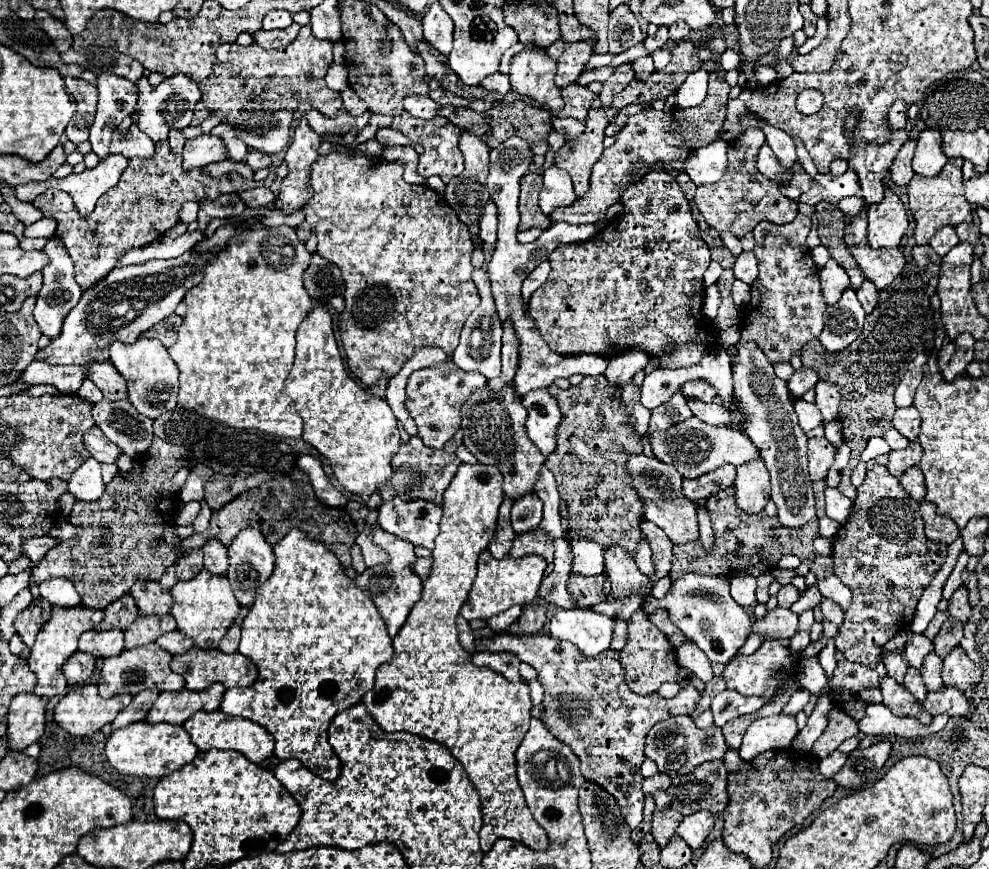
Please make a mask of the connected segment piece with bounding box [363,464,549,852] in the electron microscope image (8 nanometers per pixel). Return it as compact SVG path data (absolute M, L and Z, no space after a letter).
M459 464L455 478L451 480L449 488L443 494L443 518L441 518L441 532L435 538L433 548L433 568L429 578L423 582L423 596L413 606L407 616L407 622L393 638L393 658L379 666L375 674L375 686L371 692L363 696L363 702L369 714L385 732L411 732L427 740L435 740L449 748L449 752L463 764L469 780L475 784L481 796L481 810L483 810L483 828L479 832L481 850L489 852L495 840L511 838L523 842L533 850L547 848L547 834L531 816L523 790L515 776L515 750L519 748L521 740L529 730L531 720L531 700L529 700L529 686L523 680L511 682L505 676L489 670L479 668L471 662L471 654L465 652L457 638L455 620L471 584L477 574L477 558L489 546L495 526L497 526L497 512L503 500L503 476L495 466L485 464Z

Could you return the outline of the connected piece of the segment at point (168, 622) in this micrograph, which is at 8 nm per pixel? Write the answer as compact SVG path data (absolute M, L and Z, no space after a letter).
M171 614L165 616L139 616L129 628L125 628L125 648L145 646L157 640L157 636L175 630Z

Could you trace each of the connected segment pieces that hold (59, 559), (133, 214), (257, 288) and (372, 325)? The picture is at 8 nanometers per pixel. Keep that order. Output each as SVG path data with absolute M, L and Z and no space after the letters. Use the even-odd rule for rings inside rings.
M153 438L147 452L133 458L131 471L119 472L111 480L109 486L105 486L105 492L99 500L95 500L95 502L75 502L75 506L69 514L69 522L73 526L79 526L81 534L77 538L63 540L61 544L53 546L41 562L33 564L33 568L31 568L33 570L31 586L43 582L45 578L65 576L65 578L73 580L73 584L77 586L77 592L81 596L83 606L103 610L107 604L111 604L113 600L127 594L129 588L139 578L159 580L161 574L165 572L165 568L169 564L173 564L173 560L177 560L173 556L177 556L177 550L179 550L179 544L181 544L181 538L177 538L175 532L173 532L173 526L175 526L173 516L175 516L177 506L179 506L179 490L173 486L173 476L179 468L191 468L189 450L185 446L173 446L173 444L169 444L161 438ZM105 530L111 532L111 538L103 542L101 538L105 536Z
M167 142L155 144L155 154L151 158L131 158L129 168L123 172L117 186L105 192L91 214L81 216L69 194L61 190L47 190L37 196L31 204L41 210L43 216L53 218L57 222L55 238L63 240L73 264L75 264L75 280L85 290L91 288L97 280L105 278L119 262L119 258L133 250L141 248L167 230L171 230L179 220L179 208L187 200L209 198L213 200L219 194L239 192L243 186L243 178L237 172L225 174L221 178L213 178L205 174L201 168L183 170L181 156L173 154Z
M261 226L257 230L245 230L237 236L233 236L227 242L227 248L215 258L211 260L205 270L203 270L203 280L193 286L187 294L185 294L185 304L187 306L187 314L185 320L179 328L179 338L177 342L169 348L169 354L173 358L173 362L179 366L181 372L181 388L179 388L179 406L201 412L203 416L209 416L213 420L217 420L219 424L231 426L231 428L253 428L253 430L261 430L267 434L275 434L281 438L301 438L303 432L303 422L301 416L295 412L295 404L291 402L291 398L287 398L283 392L283 382L291 372L293 366L293 356L295 356L295 332L297 326L301 324L301 320L307 316L309 308L313 306L313 302L309 300L309 294L303 286L303 272L309 266L309 258L311 254L307 252L307 248L297 240L295 228L291 226L277 226L277 228L269 228L269 226Z
M347 148L331 150L327 156L319 156L317 162L313 164L313 168L311 168L309 186L313 188L313 196L303 206L305 222L299 224L297 230L299 230L299 234L301 234L301 230L303 232L315 232L315 236L319 240L317 254L341 268L341 274L343 274L343 280L345 280L345 292L343 292L345 310L339 316L339 332L341 332L341 344L343 344L343 350L345 350L345 356L347 356L349 370L355 374L355 378L359 378L365 386L375 386L377 380L383 374L389 374L389 378L395 376L417 346L437 344L447 354L451 354L453 348L457 348L457 344L459 344L459 332L461 332L461 328L465 324L463 320L477 308L479 296L477 296L477 288L473 288L473 280L471 280L471 272L473 272L473 266L471 266L473 242L471 242L469 230L457 218L453 208L449 208L445 204L445 198L441 194L437 194L435 190L431 190L429 186L411 186L411 184L407 184L403 180L403 162L399 162L399 160L397 162L385 162L381 156L349 154Z

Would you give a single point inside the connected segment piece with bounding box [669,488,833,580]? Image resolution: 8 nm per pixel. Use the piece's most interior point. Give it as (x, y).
(750, 543)

